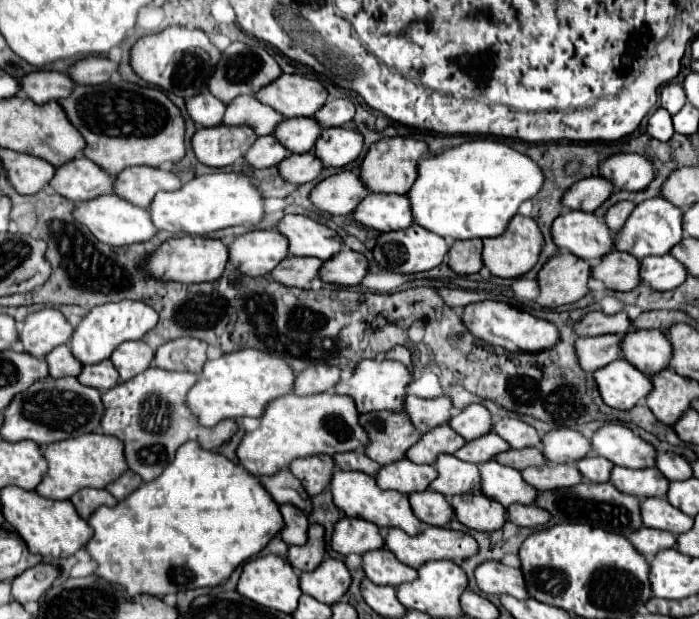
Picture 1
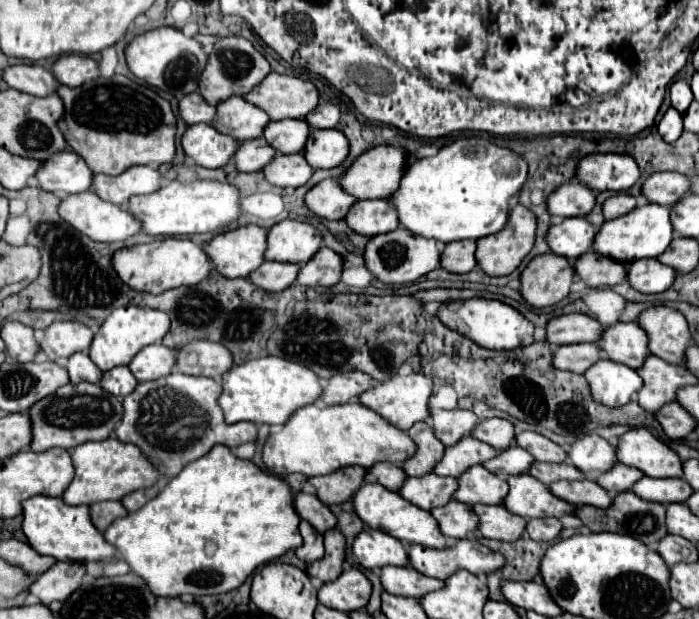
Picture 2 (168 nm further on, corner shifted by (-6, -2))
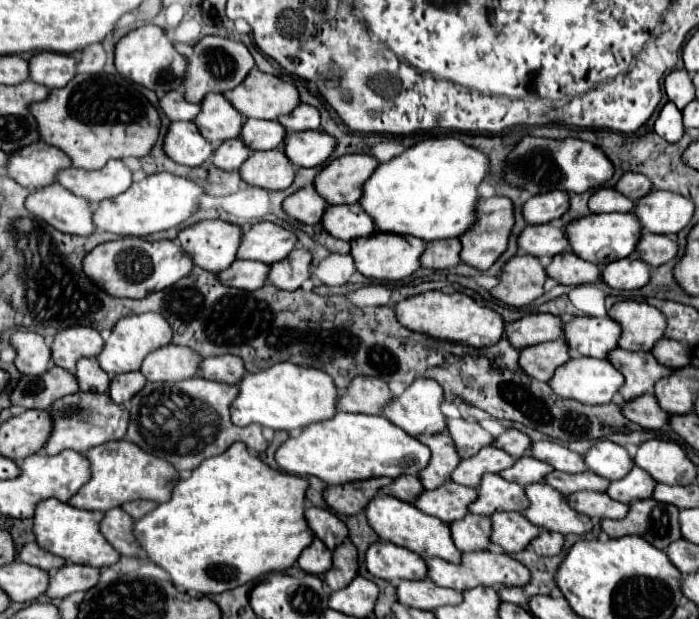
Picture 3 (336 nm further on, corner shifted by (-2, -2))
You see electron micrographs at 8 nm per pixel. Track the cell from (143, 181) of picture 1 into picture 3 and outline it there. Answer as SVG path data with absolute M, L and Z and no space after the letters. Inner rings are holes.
M112 160L100 170L64 170L64 174L58 178L58 184L88 202L100 202L130 188L132 172L124 166L122 160Z

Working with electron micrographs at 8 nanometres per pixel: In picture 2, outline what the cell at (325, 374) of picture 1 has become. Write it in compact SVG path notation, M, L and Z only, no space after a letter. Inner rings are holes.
M358 370L352 372L342 372L342 374L334 374L328 384L324 384L324 390L320 394L320 402L322 404L342 404L348 402L352 398L358 398L364 390L370 388L370 376Z

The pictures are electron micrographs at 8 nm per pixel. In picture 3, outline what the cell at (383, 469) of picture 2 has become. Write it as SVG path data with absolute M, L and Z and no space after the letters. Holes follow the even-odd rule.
M400 476L400 478L396 478L392 482L390 490L392 490L392 494L396 498L414 504L416 494L420 494L420 490L424 490L424 486L422 486L422 482L420 482L418 476Z

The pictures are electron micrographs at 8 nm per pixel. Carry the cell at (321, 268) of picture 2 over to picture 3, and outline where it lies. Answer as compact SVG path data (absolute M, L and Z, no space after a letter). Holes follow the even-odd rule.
M296 248L284 262L274 262L268 272L268 282L272 282L280 290L296 290L302 286L304 280L310 278L310 252Z

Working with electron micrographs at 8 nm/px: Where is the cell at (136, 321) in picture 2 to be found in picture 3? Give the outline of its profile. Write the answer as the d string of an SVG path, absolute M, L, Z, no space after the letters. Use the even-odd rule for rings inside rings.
M148 312L148 314L132 314L132 316L126 316L126 318L120 318L116 322L116 326L112 328L112 336L106 340L104 344L104 350L100 352L98 360L100 360L100 368L104 372L108 372L110 376L116 376L116 374L124 374L124 372L136 372L144 358L152 352L152 350L158 350L162 346L168 346L172 342L172 328L168 326L168 322L160 316L160 314L154 314L154 312Z

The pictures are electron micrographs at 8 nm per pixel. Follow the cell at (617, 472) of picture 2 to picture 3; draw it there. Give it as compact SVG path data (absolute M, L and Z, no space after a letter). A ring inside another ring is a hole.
M636 466L636 470L632 468L632 472L622 480L610 482L610 488L606 494L610 494L618 502L632 504L636 502L636 498L652 498L654 488L656 488L656 480L646 470L640 470Z

